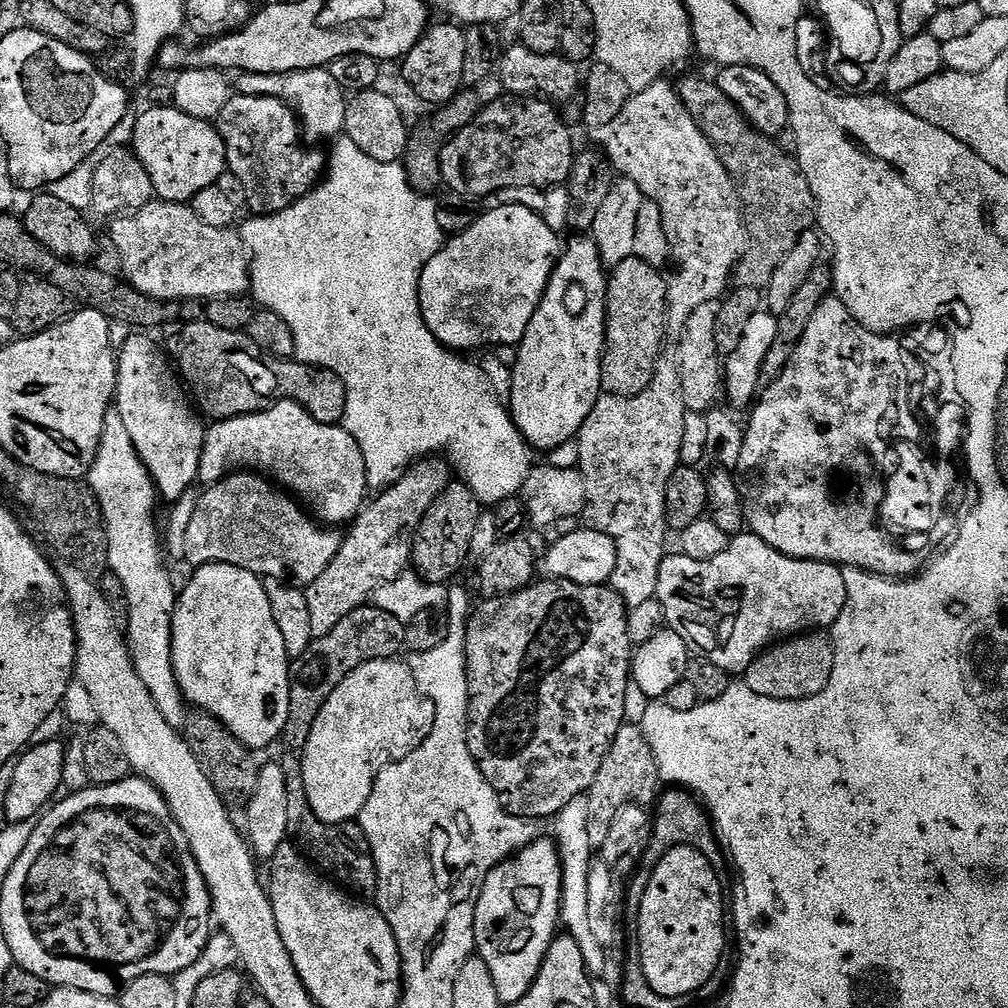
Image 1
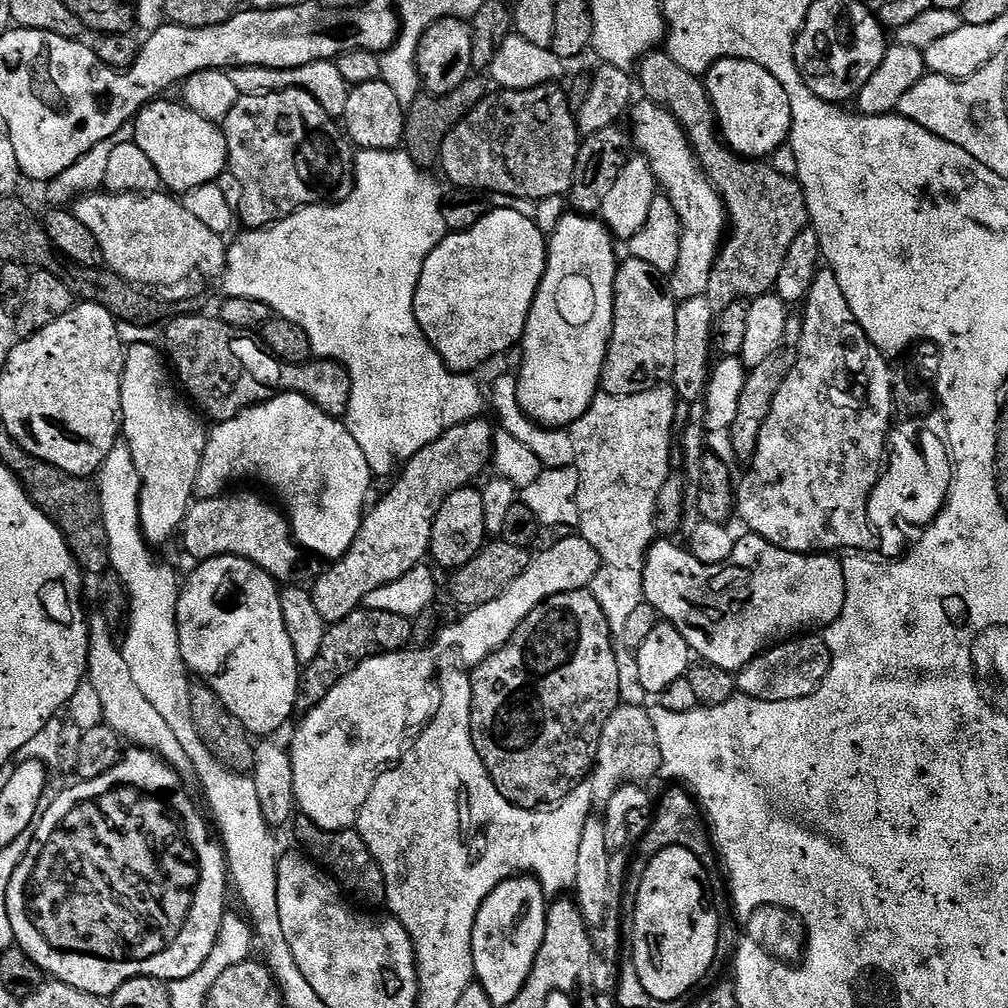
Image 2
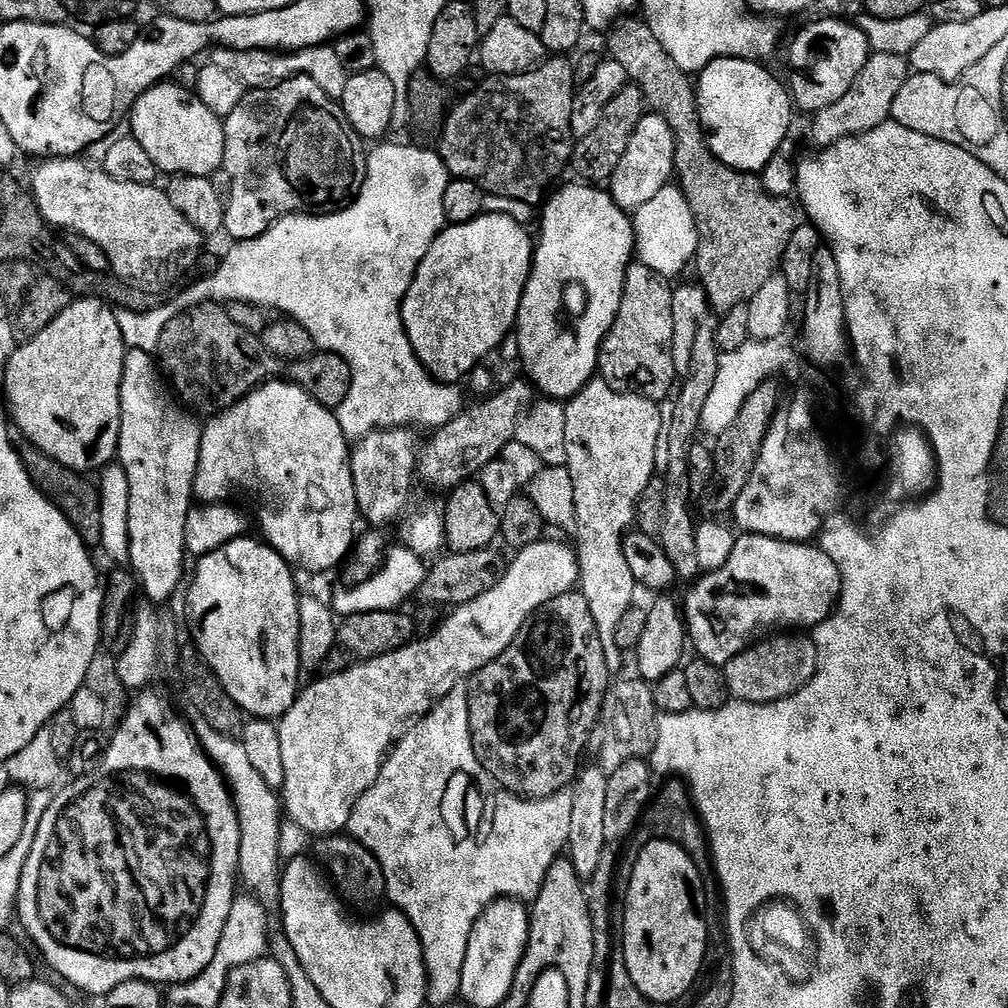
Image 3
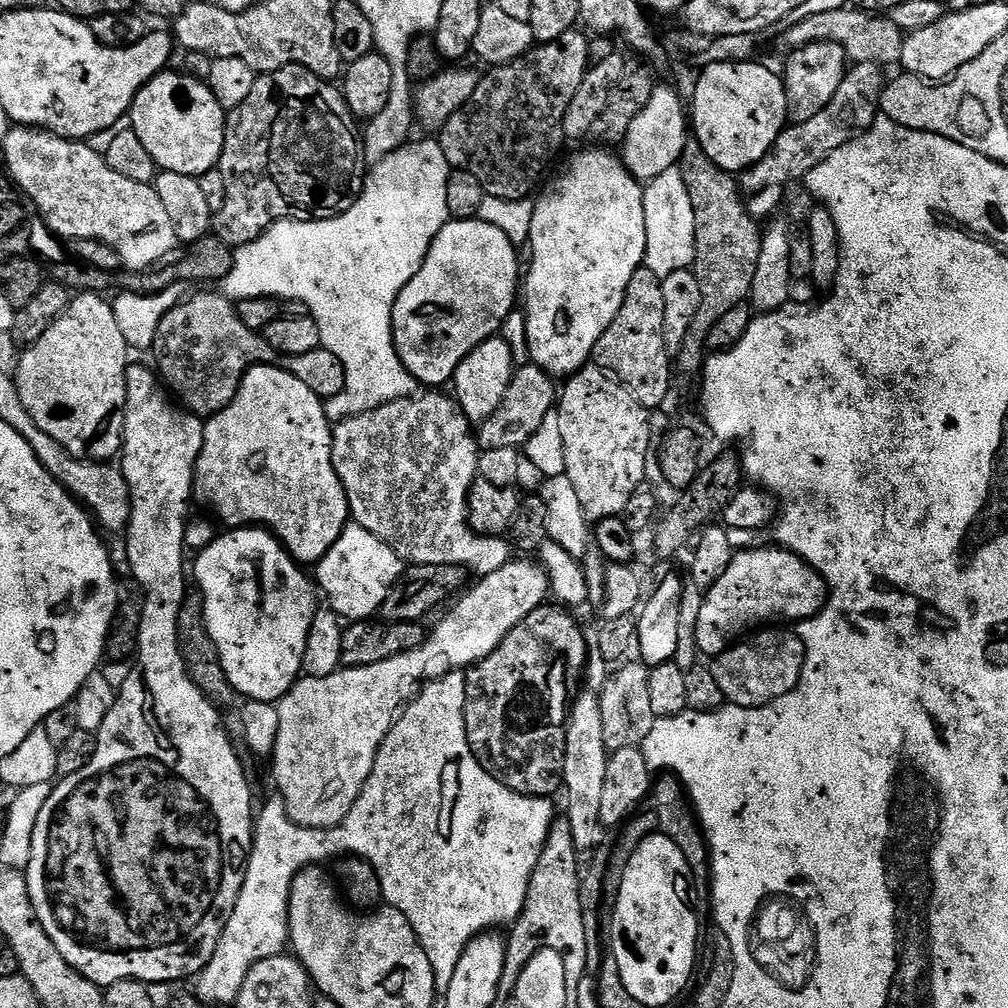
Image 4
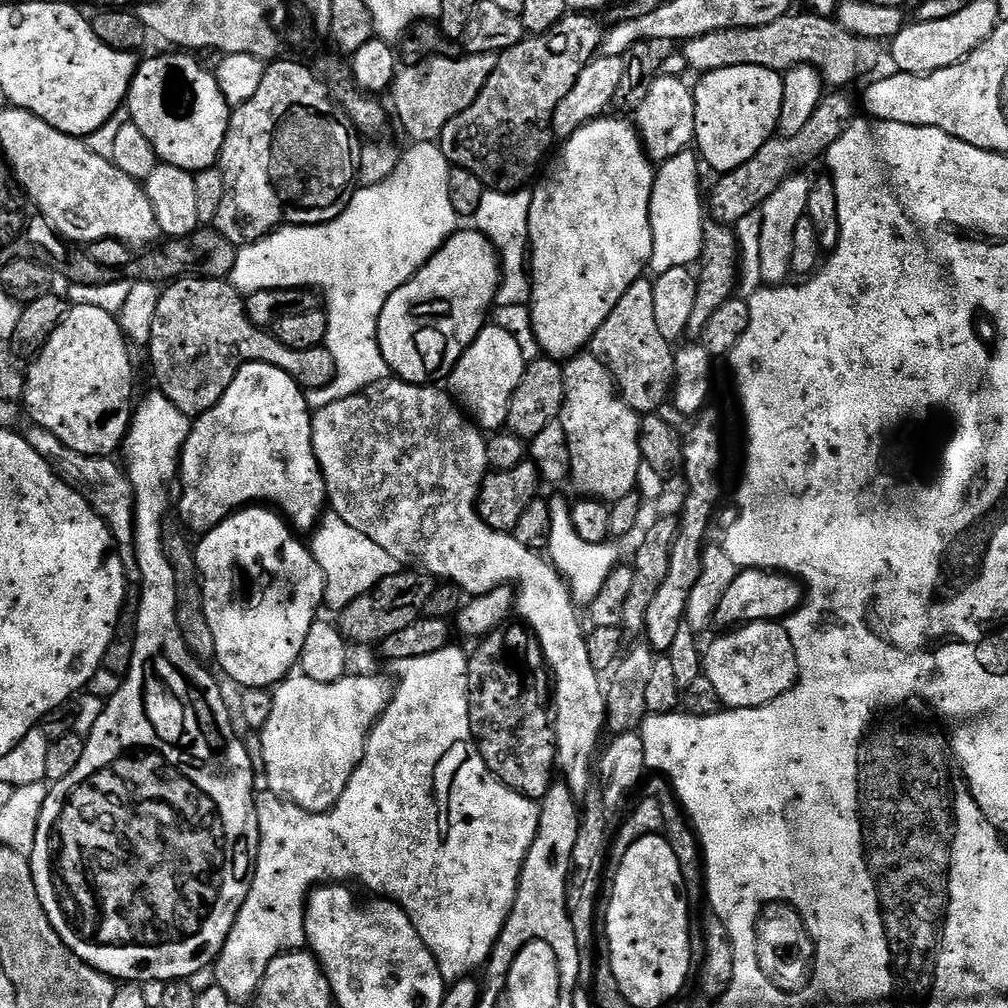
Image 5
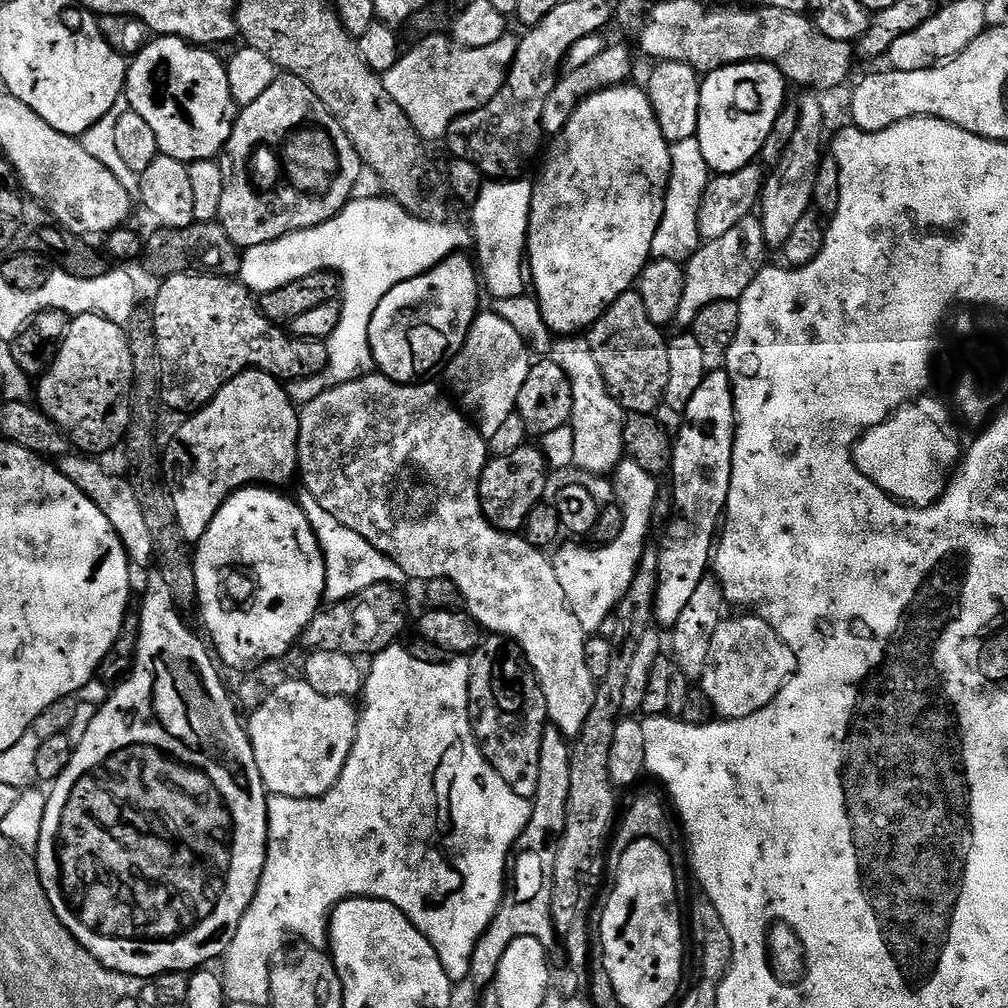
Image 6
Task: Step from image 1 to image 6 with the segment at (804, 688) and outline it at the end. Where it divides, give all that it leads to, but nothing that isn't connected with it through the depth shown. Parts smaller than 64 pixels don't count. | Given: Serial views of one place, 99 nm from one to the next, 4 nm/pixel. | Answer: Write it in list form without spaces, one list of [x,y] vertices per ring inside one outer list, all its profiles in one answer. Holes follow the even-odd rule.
[[[740,614],[733,618],[725,618],[714,630],[714,639],[710,641],[710,655],[706,657],[706,670],[698,682],[699,687],[710,698],[713,713],[721,720],[737,720],[749,718],[758,711],[760,705],[771,699],[772,693],[776,692],[783,683],[784,676],[796,675],[796,655],[794,650],[786,648],[786,642],[775,632],[768,621],[758,614]]]

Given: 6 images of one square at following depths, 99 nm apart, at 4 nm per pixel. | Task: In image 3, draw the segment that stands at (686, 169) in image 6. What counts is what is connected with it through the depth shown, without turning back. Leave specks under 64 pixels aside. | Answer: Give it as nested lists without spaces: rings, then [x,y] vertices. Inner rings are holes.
[[[675,183],[667,184],[646,206],[642,206],[634,214],[636,230],[635,259],[639,263],[650,266],[658,274],[675,278],[684,267],[691,265],[696,258],[698,246],[698,230],[696,215],[690,210],[690,202],[685,198],[684,191]]]

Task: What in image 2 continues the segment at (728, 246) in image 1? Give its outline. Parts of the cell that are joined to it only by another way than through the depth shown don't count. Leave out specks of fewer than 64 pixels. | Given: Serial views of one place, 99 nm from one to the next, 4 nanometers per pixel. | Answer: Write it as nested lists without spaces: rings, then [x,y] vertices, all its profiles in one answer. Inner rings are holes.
[[[644,98],[631,109],[632,128],[630,140],[641,157],[647,160],[656,176],[657,185],[663,195],[670,198],[674,210],[680,219],[680,250],[678,266],[671,273],[670,291],[677,301],[689,300],[695,296],[703,296],[710,286],[710,274],[720,257],[721,247],[730,228],[728,210],[724,207],[724,199],[712,180],[704,173],[699,158],[694,154],[686,134],[674,114],[655,104],[653,100]]]

